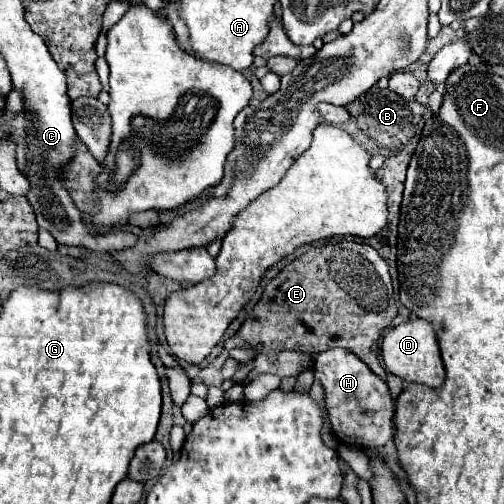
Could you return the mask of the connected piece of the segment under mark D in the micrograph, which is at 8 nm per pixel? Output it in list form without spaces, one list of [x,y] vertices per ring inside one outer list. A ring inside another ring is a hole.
[[[411,317],[409,321],[393,327],[381,343],[381,357],[393,375],[401,377],[407,383],[423,383],[429,387],[439,387],[445,379],[445,369],[443,369],[443,359],[439,351],[439,341],[433,323],[421,317]]]

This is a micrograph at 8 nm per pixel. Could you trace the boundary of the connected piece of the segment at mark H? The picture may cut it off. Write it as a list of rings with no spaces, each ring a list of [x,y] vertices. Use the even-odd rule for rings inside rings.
[[[329,349],[323,351],[315,357],[315,379],[319,379],[325,387],[325,399],[329,405],[329,421],[333,425],[333,431],[337,435],[337,439],[343,445],[361,449],[361,451],[369,451],[369,449],[379,449],[383,447],[391,437],[393,437],[393,399],[389,393],[389,387],[385,381],[377,379],[377,375],[351,351],[345,349]]]

